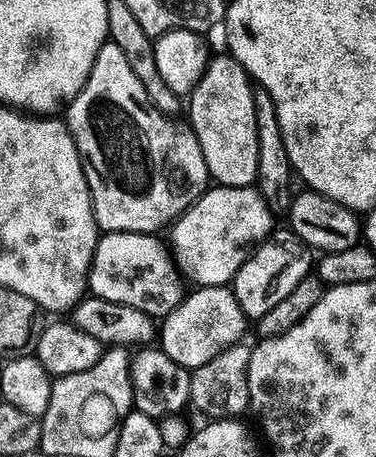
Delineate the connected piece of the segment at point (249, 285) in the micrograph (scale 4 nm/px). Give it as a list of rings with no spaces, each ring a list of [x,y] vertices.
[[[290,228],[278,229],[270,239],[264,239],[252,248],[251,256],[235,273],[235,298],[248,319],[258,319],[265,315],[265,311],[277,307],[277,303],[281,303],[281,299],[285,299],[285,295],[289,295],[289,291],[312,272],[313,253],[309,246]]]

